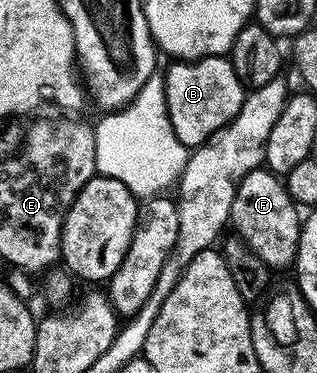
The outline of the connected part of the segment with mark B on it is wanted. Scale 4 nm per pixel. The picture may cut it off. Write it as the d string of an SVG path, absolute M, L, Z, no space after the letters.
M222 54L210 55L204 59L175 61L170 65L172 67L166 68L164 76L169 121L173 125L173 133L177 133L177 137L183 142L184 147L194 149L200 147L209 137L213 137L213 133L217 133L217 129L221 129L227 123L235 120L245 98L245 88L237 77L230 58L224 57Z

